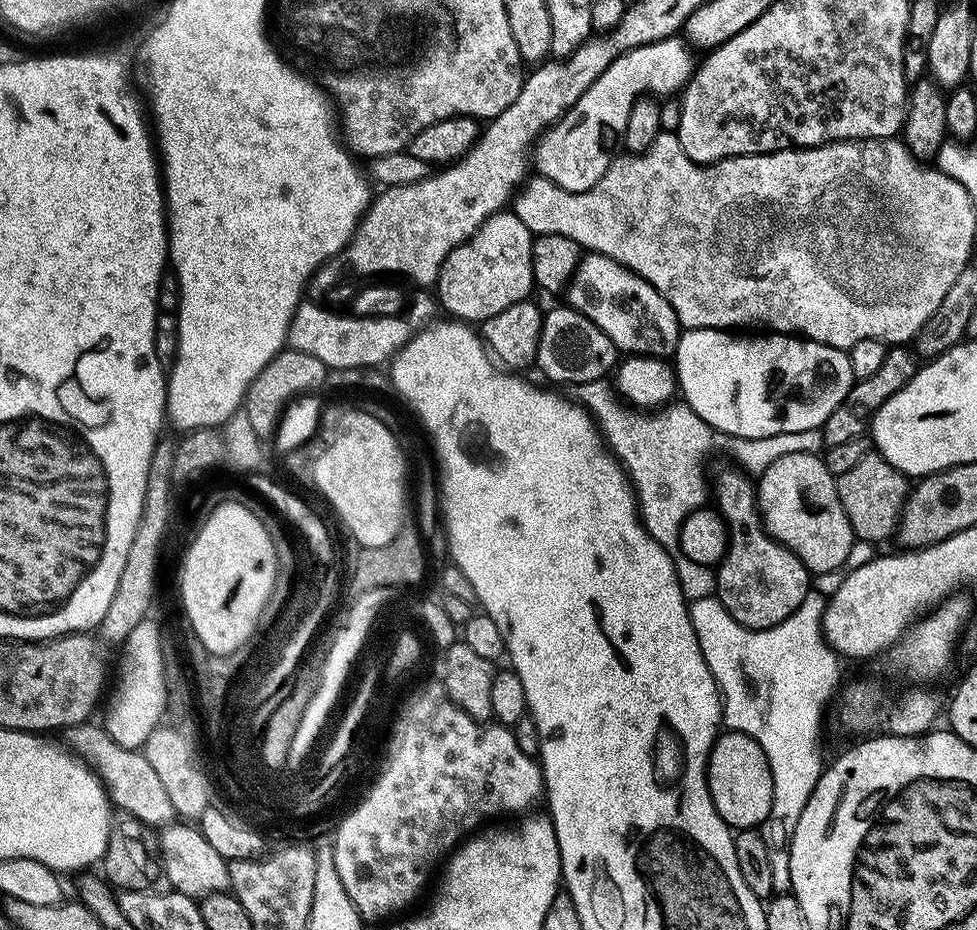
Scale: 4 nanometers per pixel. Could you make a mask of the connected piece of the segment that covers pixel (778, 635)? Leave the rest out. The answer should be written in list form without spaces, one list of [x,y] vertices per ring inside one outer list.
[[[816,590],[809,591],[800,609],[773,628],[742,626],[716,596],[688,604],[698,646],[720,689],[723,723],[731,731],[754,738],[762,746],[766,762],[770,762],[774,778],[772,815],[765,818],[758,831],[770,850],[776,894],[792,890],[788,845],[806,802],[810,802],[810,794],[820,781],[822,763],[816,753],[820,711],[840,682],[841,661],[822,635],[825,603]]]

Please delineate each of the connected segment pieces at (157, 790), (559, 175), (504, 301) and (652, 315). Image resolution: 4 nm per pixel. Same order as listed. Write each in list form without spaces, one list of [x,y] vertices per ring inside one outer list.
[[[96,722],[77,724],[75,728],[67,729],[66,736],[67,747],[91,765],[101,781],[106,782],[111,803],[119,811],[121,808],[122,811],[137,816],[142,823],[149,824],[155,830],[163,829],[177,819],[174,802],[170,802],[166,786],[162,786],[158,773],[154,771],[154,766],[150,766],[143,751],[118,746],[118,742],[114,742],[114,738],[110,738],[107,731]]]
[[[669,38],[638,46],[619,56],[570,106],[562,119],[552,125],[534,145],[534,168],[553,180],[562,190],[585,192],[606,174],[621,143],[630,110],[645,94],[653,97],[679,93],[694,71],[693,49],[683,39]]]
[[[515,211],[495,212],[476,233],[462,242],[442,262],[440,276],[434,285],[438,304],[449,317],[461,322],[483,322],[494,314],[502,314],[506,306],[529,299],[532,283],[532,241],[534,234],[522,226]]]
[[[588,252],[572,275],[567,296],[567,303],[601,328],[621,353],[657,358],[668,358],[675,353],[682,329],[670,302],[626,266],[597,252]]]

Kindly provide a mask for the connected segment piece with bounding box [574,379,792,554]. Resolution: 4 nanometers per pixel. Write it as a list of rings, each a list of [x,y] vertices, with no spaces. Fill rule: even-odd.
[[[607,379],[577,384],[574,392],[575,399],[592,413],[596,427],[600,429],[612,455],[628,473],[644,528],[656,542],[673,554],[680,551],[682,522],[686,522],[690,513],[705,507],[707,500],[704,499],[707,496],[709,499],[710,480],[704,477],[704,463],[720,443],[725,443],[725,450],[737,460],[733,461],[752,478],[758,478],[766,466],[778,462],[778,458],[786,458],[786,454],[792,451],[785,436],[734,436],[726,439],[723,432],[711,428],[705,420],[698,418],[689,404],[683,402],[669,403],[655,414],[637,410],[618,399]]]

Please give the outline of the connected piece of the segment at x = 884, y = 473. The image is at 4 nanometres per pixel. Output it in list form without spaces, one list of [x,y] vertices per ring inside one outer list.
[[[870,450],[866,458],[846,470],[846,474],[836,477],[838,502],[842,502],[842,510],[846,510],[846,518],[850,518],[853,537],[860,540],[884,540],[895,533],[900,514],[904,510],[904,502],[910,491],[909,477],[898,471],[880,453]]]

